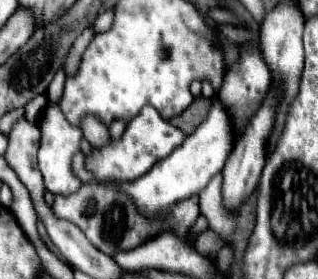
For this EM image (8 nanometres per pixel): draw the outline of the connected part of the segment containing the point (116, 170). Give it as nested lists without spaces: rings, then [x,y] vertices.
[[[142,107],[140,115],[128,123],[122,139],[112,141],[102,149],[94,149],[94,155],[86,159],[86,167],[100,179],[136,179],[138,175],[150,171],[158,159],[170,155],[170,151],[174,151],[174,147],[178,147],[186,135],[186,131],[162,119],[154,107]]]

